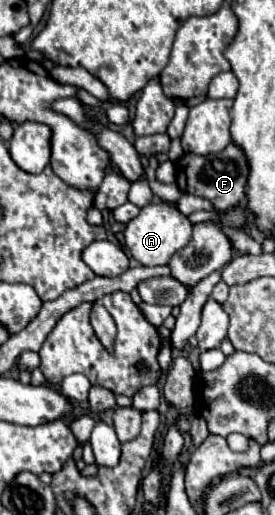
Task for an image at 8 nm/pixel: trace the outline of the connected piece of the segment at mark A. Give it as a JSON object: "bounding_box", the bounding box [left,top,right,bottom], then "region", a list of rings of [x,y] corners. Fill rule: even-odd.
{"bounding_box":[124,203,192,265],"region":[[[150,203],[138,217],[134,217],[124,231],[126,249],[142,265],[166,265],[176,251],[180,251],[192,237],[192,223],[172,203]]]}

